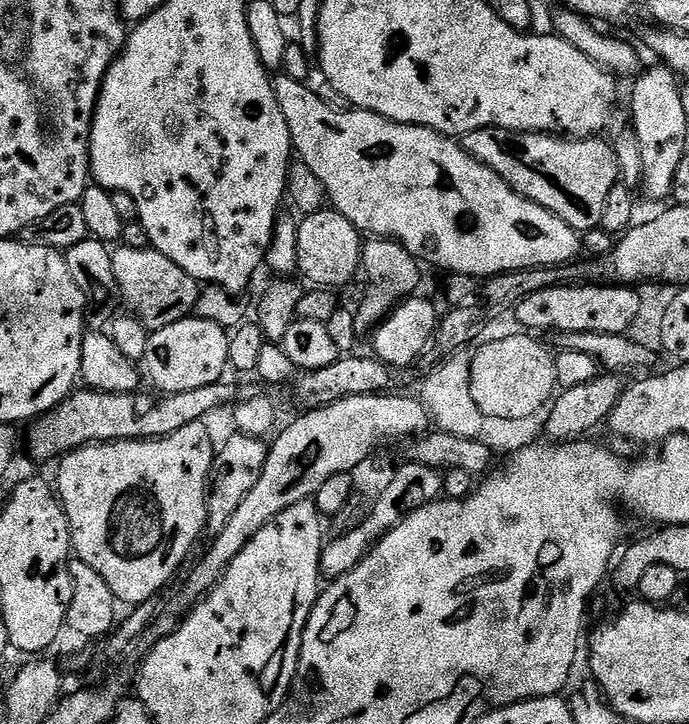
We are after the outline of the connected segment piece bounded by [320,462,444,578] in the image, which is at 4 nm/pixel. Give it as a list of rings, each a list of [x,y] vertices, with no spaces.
[[[404,462],[399,465],[394,474],[394,480],[371,505],[368,517],[358,526],[341,536],[332,536],[325,543],[324,553],[320,555],[320,571],[325,577],[335,578],[344,576],[350,570],[354,570],[364,561],[372,545],[382,539],[394,526],[398,526],[410,514],[422,510],[427,504],[435,504],[441,499],[444,490],[444,479],[441,473],[430,466]]]

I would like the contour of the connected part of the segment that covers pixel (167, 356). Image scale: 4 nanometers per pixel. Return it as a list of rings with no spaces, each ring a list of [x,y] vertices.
[[[195,314],[187,320],[179,320],[165,328],[155,329],[148,337],[146,354],[142,361],[143,371],[152,379],[152,384],[157,388],[157,393],[171,394],[182,390],[198,390],[198,386],[210,386],[221,383],[225,379],[224,371],[229,371],[228,341],[229,329],[218,326],[218,322],[200,320]]]

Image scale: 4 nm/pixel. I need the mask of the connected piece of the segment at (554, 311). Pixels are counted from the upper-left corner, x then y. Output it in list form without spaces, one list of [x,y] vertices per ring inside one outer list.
[[[584,283],[575,287],[558,287],[530,294],[514,309],[521,329],[532,334],[618,334],[625,335],[628,327],[640,316],[639,291],[628,286],[597,286]]]

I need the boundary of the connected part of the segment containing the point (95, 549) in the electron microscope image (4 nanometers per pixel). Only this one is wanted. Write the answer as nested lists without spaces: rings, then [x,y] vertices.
[[[207,423],[191,424],[182,426],[178,434],[170,434],[161,440],[111,440],[105,444],[87,444],[85,448],[79,448],[69,452],[67,456],[59,461],[60,469],[56,472],[54,488],[58,493],[61,506],[68,519],[68,529],[72,535],[72,551],[75,559],[86,562],[90,570],[98,570],[102,574],[106,586],[114,593],[121,605],[135,606],[145,604],[147,600],[156,600],[159,592],[171,582],[180,567],[185,567],[184,559],[192,552],[192,547],[200,540],[200,535],[205,535],[208,526],[208,486],[212,475],[212,458],[214,455],[214,444],[212,448],[212,436],[208,433]]]

